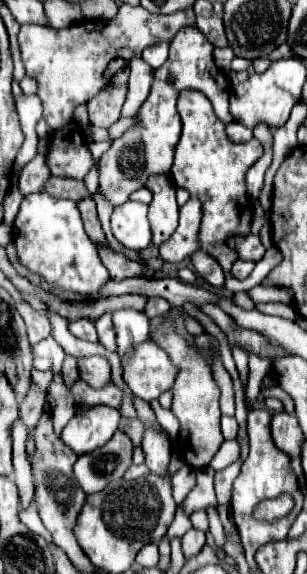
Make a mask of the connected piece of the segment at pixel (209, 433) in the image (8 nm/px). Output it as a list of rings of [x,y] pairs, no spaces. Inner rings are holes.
[[[166,321],[156,331],[154,341],[168,353],[170,361],[178,367],[178,375],[172,385],[172,393],[174,393],[172,413],[180,421],[180,445],[184,449],[184,459],[188,465],[192,465],[196,469],[208,467],[212,457],[216,455],[216,451],[220,449],[220,445],[224,441],[224,437],[220,433],[220,407],[218,407],[220,389],[214,383],[212,369],[210,369],[208,361],[198,351],[188,347],[188,343],[180,335],[176,335],[170,321]]]

